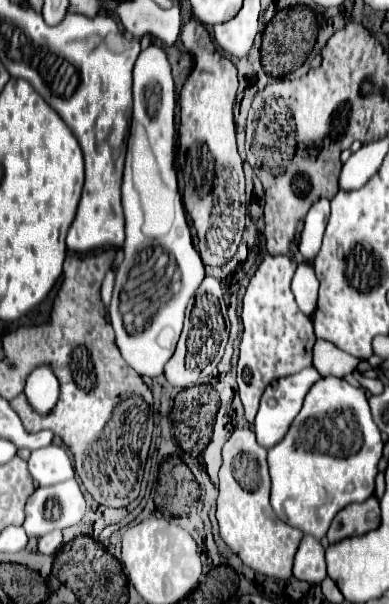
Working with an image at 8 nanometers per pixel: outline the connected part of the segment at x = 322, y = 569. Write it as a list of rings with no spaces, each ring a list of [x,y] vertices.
[[[304,535],[296,559],[294,559],[294,577],[320,583],[326,577],[326,561],[324,561],[324,547],[312,535]]]

